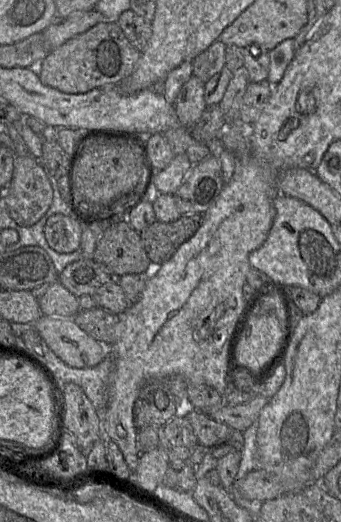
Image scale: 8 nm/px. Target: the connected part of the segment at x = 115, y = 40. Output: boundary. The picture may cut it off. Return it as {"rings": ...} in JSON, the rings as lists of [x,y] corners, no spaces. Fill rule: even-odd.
{"rings":[[[103,20],[50,50],[36,69],[45,85],[68,94],[84,94],[99,87],[118,87],[131,75],[140,56],[116,21]]]}

